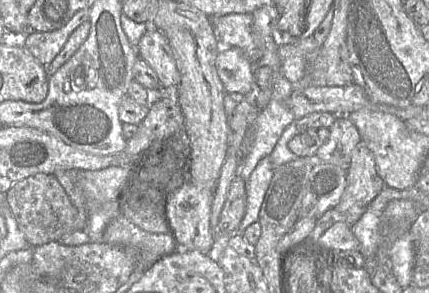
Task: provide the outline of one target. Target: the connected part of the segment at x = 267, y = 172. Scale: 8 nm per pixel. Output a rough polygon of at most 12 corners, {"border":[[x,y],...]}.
{"border":[[270,155],[245,182],[246,210],[237,231],[259,221],[259,212],[273,176]]}

